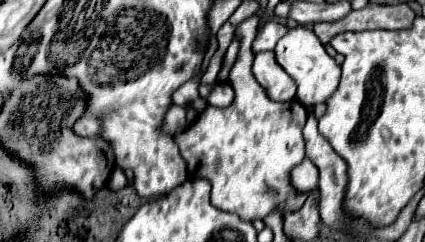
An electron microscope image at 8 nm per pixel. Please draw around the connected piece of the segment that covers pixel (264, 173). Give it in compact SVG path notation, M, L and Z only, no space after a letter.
M250 16L236 28L236 36L240 38L242 46L240 46L236 64L232 66L232 70L228 74L228 82L236 92L234 102L228 108L206 106L188 129L175 137L180 153L187 163L188 174L196 176L196 178L208 178L212 182L212 204L220 210L236 212L240 218L246 218L246 220L264 218L266 214L270 214L270 210L274 206L280 206L282 212L296 210L304 202L304 196L296 194L296 190L290 186L288 174L294 166L298 166L304 160L302 128L304 128L308 112L302 104L300 104L300 110L294 108L296 100L276 102L276 100L268 98L266 90L254 78L254 74L252 74L252 60L254 60L252 42L256 38L256 26L258 26L258 16Z

